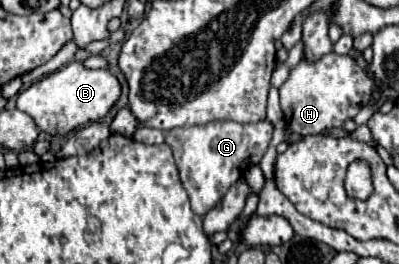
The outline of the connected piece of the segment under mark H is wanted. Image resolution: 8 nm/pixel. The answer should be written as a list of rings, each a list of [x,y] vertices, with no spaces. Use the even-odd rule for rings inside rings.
[[[331,51],[317,61],[303,59],[299,65],[295,65],[289,71],[287,81],[279,87],[279,93],[281,93],[281,109],[283,109],[285,129],[289,135],[299,135],[299,137],[325,135],[327,129],[343,129],[343,123],[347,119],[353,119],[369,103],[369,99],[373,95],[373,83],[367,77],[367,73],[349,55],[337,55]]]

